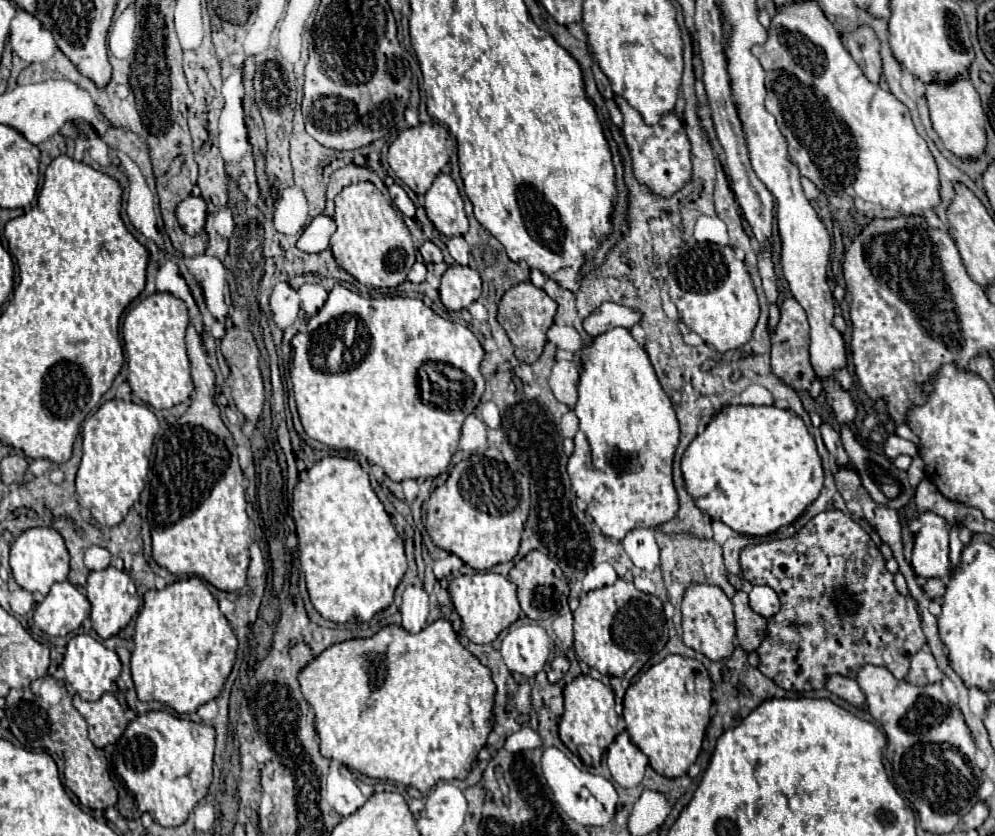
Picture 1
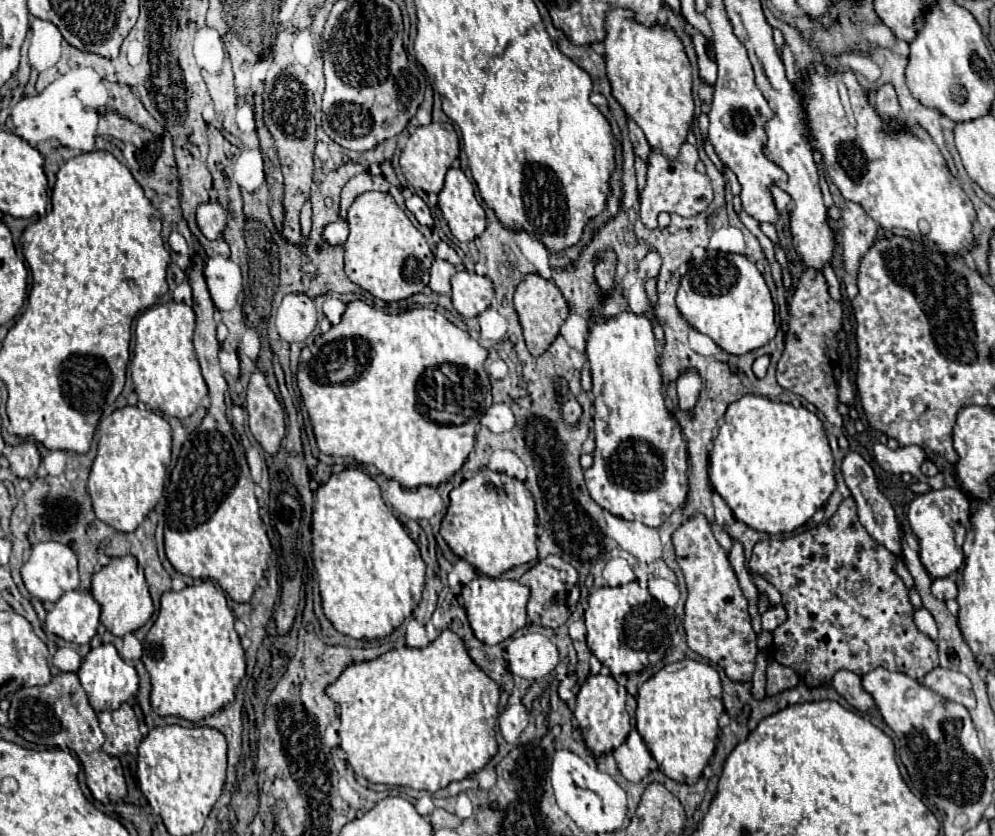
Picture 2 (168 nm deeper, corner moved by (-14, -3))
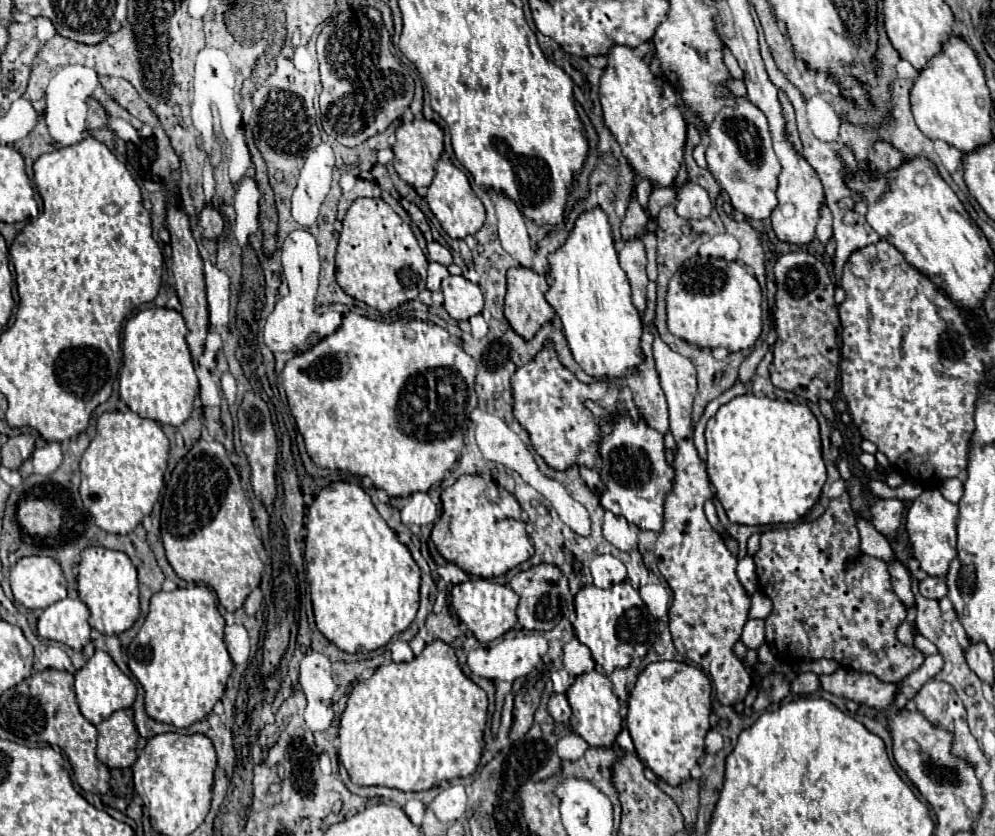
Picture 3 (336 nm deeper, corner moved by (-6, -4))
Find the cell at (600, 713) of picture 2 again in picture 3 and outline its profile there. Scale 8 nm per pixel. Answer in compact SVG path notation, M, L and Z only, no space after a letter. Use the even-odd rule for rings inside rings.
M599 670L581 674L575 678L571 688L567 690L567 700L573 710L573 716L571 716L573 732L577 732L581 738L585 738L589 742L589 746L609 748L615 742L617 734L621 732L621 724L623 724L623 718L619 714L619 700L613 694L611 680Z

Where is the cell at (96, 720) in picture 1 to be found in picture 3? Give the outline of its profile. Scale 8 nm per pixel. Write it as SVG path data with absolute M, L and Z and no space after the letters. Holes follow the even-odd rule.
M123 710L103 720L97 726L97 732L97 758L107 768L129 768L137 760L139 734L133 720Z

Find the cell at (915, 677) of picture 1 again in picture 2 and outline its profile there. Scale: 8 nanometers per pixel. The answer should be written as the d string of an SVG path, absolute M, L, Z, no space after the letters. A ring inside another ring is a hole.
M935 667L933 671L929 671L925 675L923 685L941 693L943 697L947 697L951 701L957 701L957 703L965 705L967 709L975 705L971 681L959 671L951 671L951 669L945 669L945 667Z

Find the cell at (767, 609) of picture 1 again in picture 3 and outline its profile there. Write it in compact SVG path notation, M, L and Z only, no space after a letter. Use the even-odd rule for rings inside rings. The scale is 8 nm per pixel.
M747 620L743 634L741 634L741 642L745 644L745 648L757 650L763 642L765 642L765 622L763 620Z

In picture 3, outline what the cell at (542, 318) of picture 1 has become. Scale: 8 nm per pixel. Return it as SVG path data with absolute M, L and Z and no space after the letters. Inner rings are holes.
M517 266L507 270L505 318L525 340L531 340L545 322L553 320L553 308L545 300L547 288L545 276L531 268Z

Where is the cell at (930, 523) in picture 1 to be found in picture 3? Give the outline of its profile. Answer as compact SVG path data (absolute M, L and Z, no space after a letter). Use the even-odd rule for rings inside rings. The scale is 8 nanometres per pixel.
M937 488L923 490L923 494L911 502L907 512L907 532L913 544L913 556L919 560L921 570L925 570L929 576L945 576L951 560L957 556L957 514L959 506L945 500Z

